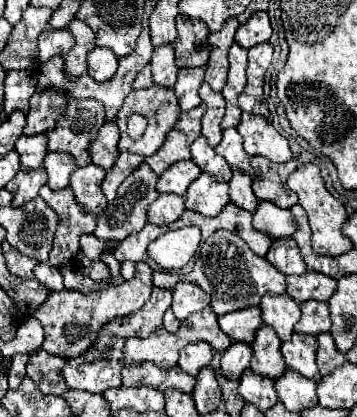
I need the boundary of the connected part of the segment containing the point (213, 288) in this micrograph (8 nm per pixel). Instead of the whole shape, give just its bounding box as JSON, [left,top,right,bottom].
[153,229,287,317]

